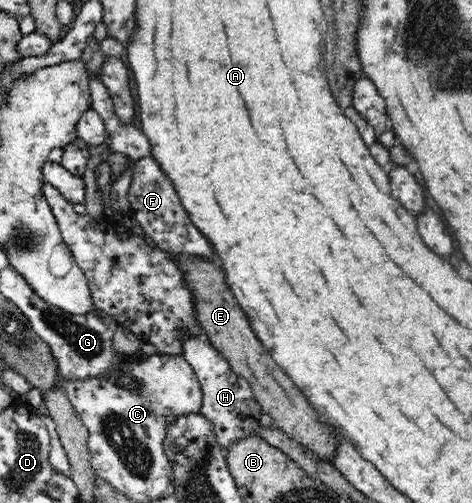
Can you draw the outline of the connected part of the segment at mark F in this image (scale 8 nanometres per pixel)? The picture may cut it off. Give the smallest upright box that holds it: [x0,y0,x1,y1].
[127,156,219,263]

